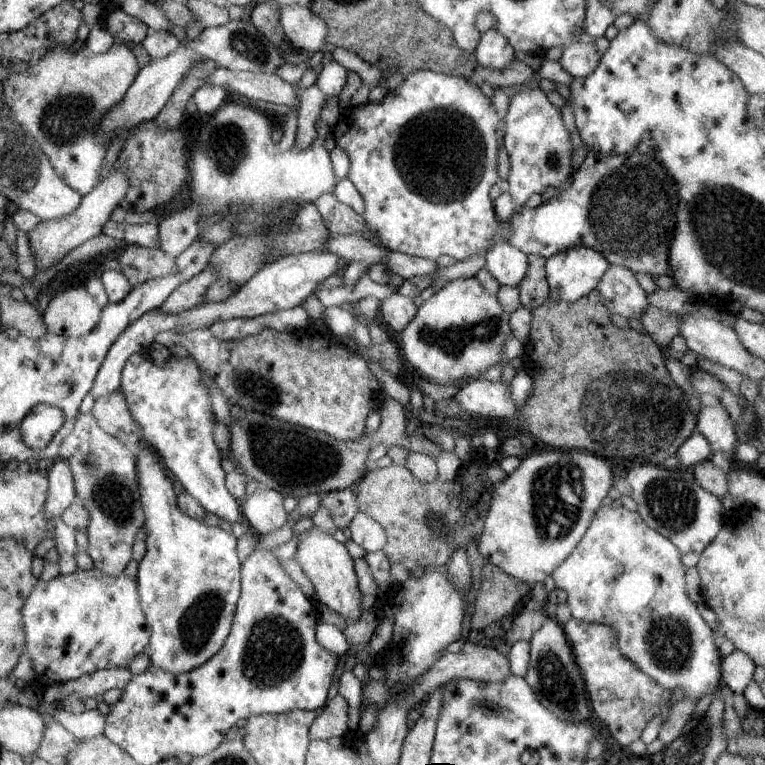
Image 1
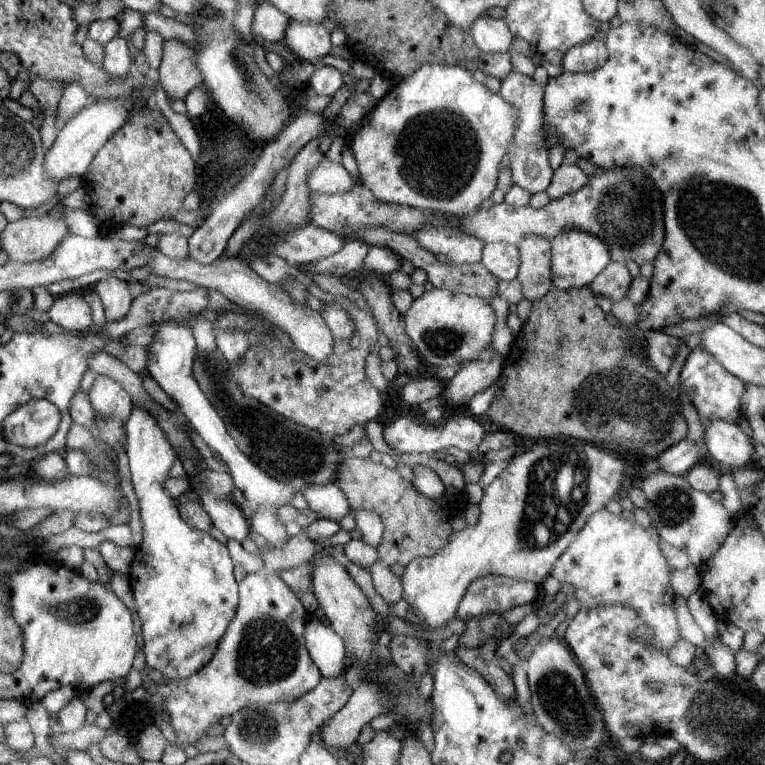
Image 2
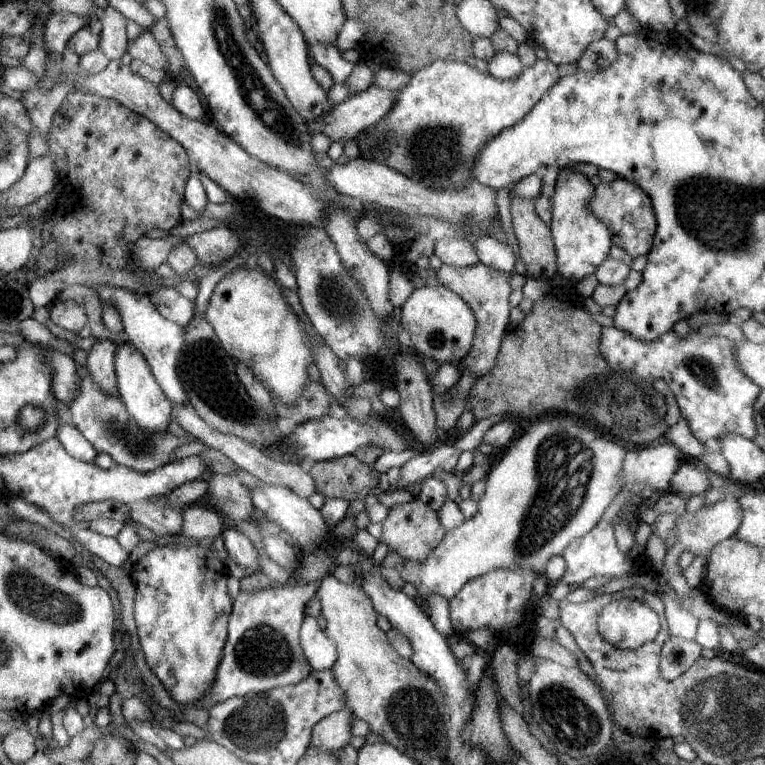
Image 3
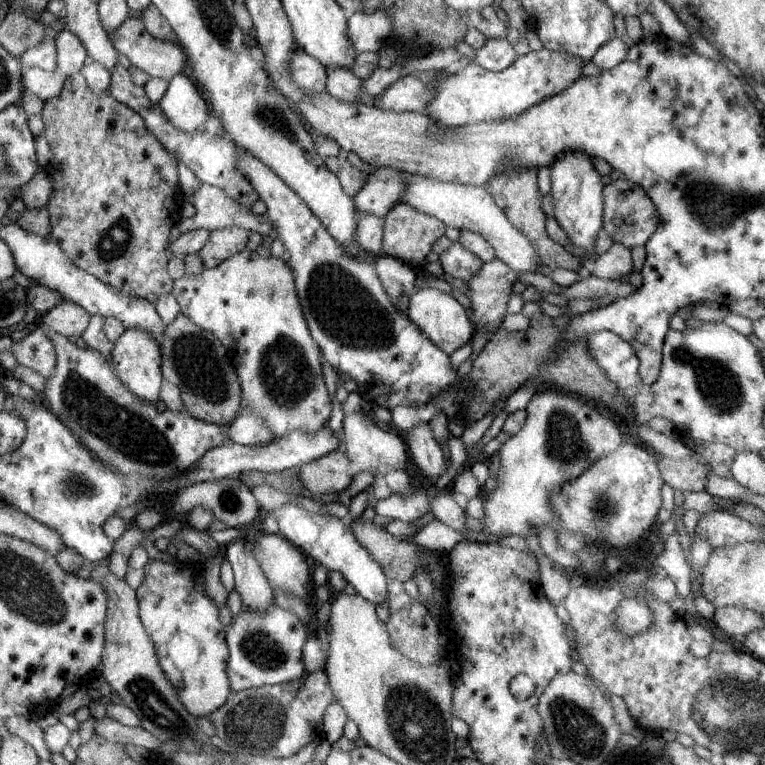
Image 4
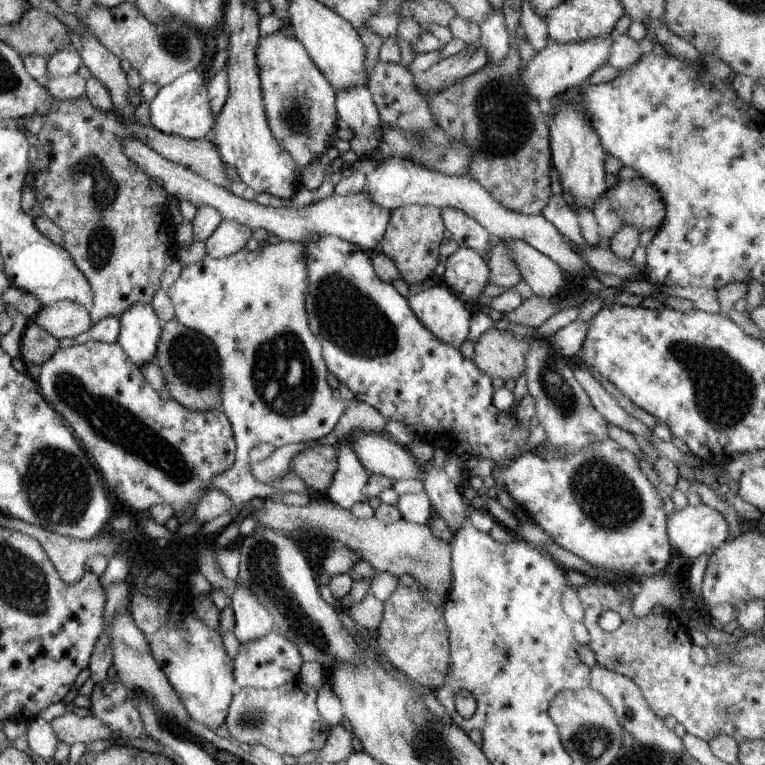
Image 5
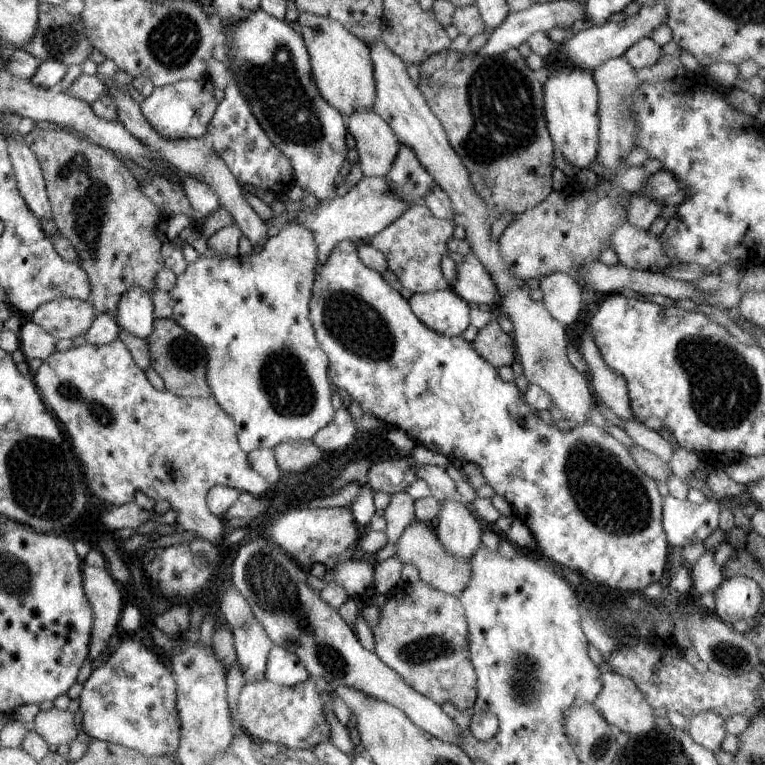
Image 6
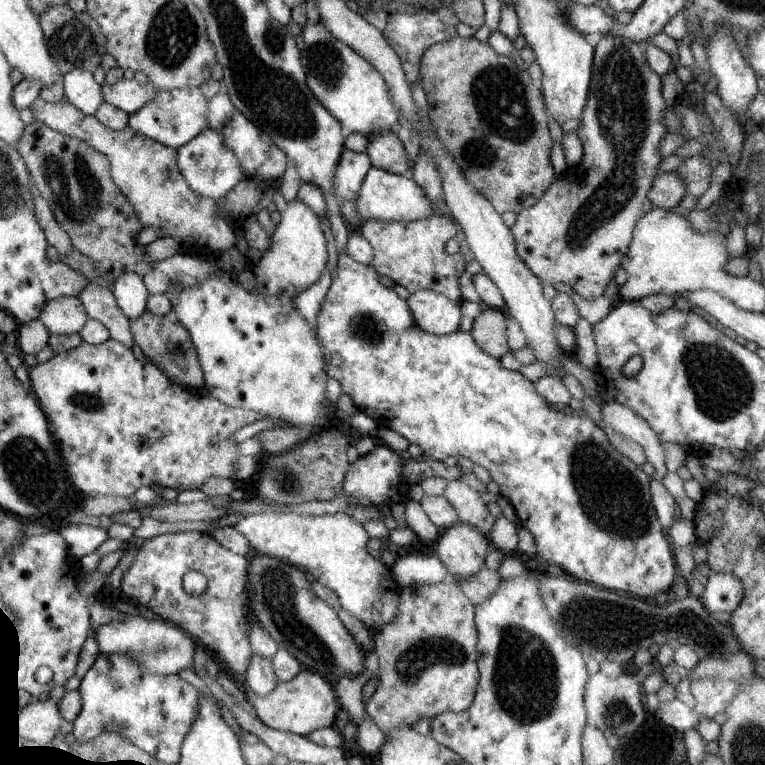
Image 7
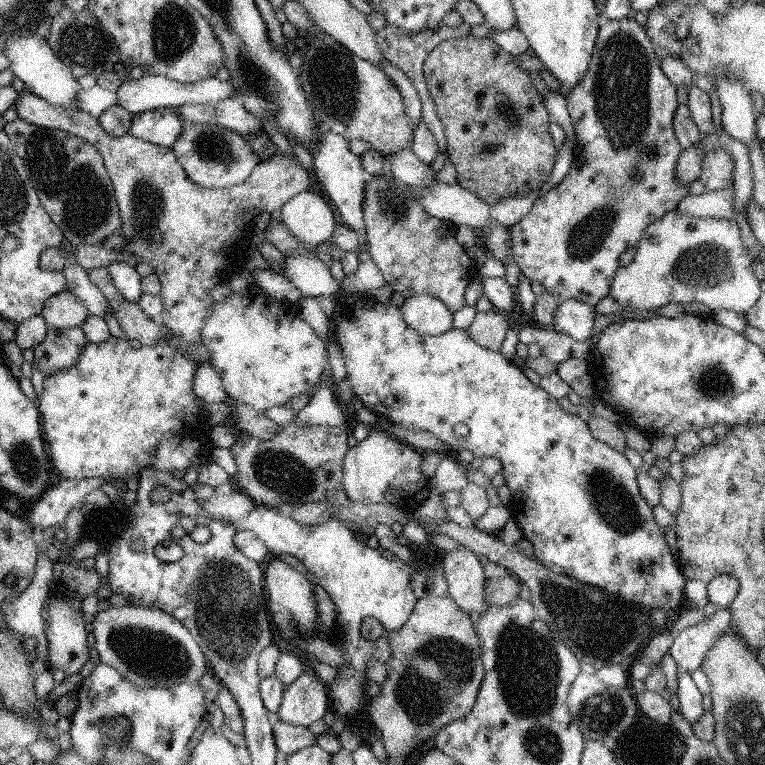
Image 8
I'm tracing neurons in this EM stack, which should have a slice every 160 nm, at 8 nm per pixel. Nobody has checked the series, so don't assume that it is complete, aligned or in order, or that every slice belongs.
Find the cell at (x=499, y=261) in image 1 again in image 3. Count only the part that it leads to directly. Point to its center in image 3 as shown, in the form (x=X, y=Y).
(x=496, y=254)

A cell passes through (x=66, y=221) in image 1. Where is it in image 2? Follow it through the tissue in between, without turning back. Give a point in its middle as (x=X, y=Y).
(x=25, y=241)

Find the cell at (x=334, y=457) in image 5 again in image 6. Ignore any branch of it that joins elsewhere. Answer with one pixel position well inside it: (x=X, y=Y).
(x=293, y=456)

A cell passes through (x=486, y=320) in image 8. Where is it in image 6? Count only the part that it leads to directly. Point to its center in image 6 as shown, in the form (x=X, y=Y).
(x=497, y=348)

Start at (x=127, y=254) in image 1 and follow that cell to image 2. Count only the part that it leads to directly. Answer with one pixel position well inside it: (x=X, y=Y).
(x=307, y=330)

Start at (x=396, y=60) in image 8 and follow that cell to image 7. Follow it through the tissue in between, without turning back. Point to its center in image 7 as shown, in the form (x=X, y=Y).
(x=410, y=36)

